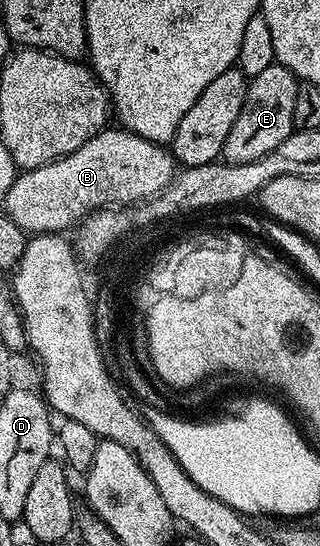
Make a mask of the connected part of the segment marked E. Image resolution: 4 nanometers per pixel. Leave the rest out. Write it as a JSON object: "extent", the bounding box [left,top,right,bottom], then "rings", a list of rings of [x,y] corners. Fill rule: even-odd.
{"extent":[222,63,301,164],"rings":[[[278,63],[266,66],[266,70],[262,70],[262,74],[249,79],[248,97],[242,106],[242,114],[238,114],[238,118],[235,120],[234,126],[224,143],[222,156],[227,163],[245,164],[246,162],[261,160],[266,154],[270,154],[270,150],[274,150],[274,146],[282,146],[284,139],[294,131],[292,127],[294,122],[294,100],[298,98],[300,85],[301,81],[297,80],[296,75],[290,70],[286,70],[286,66]]]}

